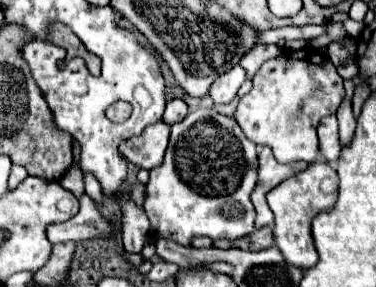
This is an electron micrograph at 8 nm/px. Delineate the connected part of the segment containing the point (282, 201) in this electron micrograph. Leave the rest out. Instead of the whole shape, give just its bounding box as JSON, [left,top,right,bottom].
[267,162,337,270]

